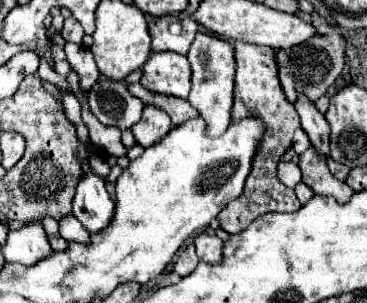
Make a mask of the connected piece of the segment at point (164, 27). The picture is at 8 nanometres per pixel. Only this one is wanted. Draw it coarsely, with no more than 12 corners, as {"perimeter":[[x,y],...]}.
{"perimeter":[[152,18],[152,52],[188,54],[198,32],[192,18]]}

